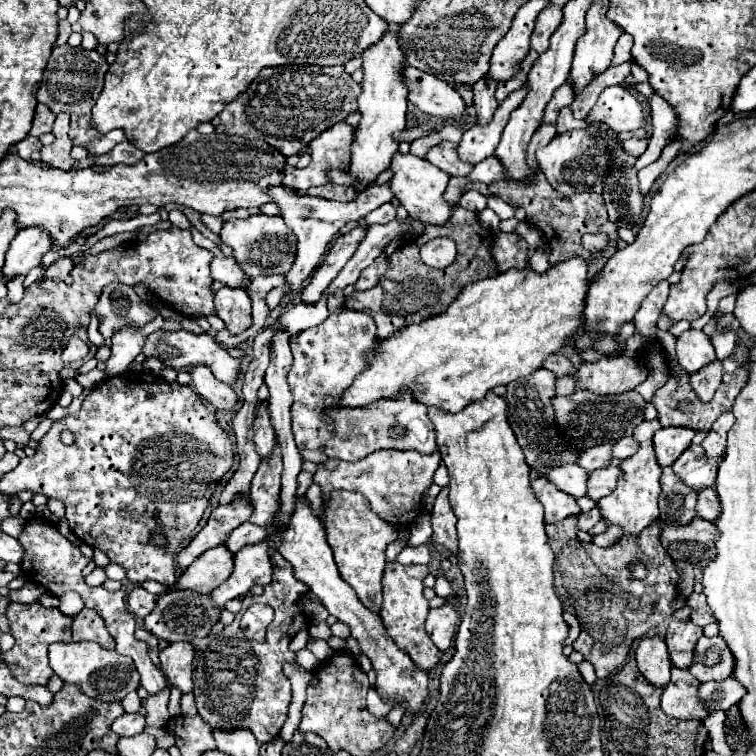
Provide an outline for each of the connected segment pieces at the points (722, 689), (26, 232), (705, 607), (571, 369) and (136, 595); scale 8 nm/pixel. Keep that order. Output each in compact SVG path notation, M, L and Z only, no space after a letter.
M727 678L723 682L705 682L699 688L699 696L709 710L723 710L727 712L745 696L745 686L739 684L735 678Z
M21 228L17 236L13 238L7 256L5 256L5 266L3 266L3 276L13 278L13 276L27 276L31 268L35 268L41 258L53 248L53 240L45 228Z
M691 594L689 598L687 598L687 602L685 602L689 608L691 608L691 616L689 616L689 620L693 622L693 624L697 624L697 626L707 626L707 624L711 624L711 622L717 622L715 620L715 616L713 616L713 610L709 608L709 604L707 604L707 600L705 600L705 596L703 594Z
M551 354L551 356L543 362L543 368L551 370L557 378L561 378L561 376L575 376L575 366L573 366L573 362L571 362L567 356L563 356L563 354Z
M141 586L133 588L129 592L129 598L127 598L127 604L129 604L129 610L139 616L139 618L145 618L157 604L157 596L155 594L149 594L147 590L143 590Z

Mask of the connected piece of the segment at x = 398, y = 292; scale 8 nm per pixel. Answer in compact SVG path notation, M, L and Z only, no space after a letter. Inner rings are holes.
M455 206L455 212L449 218L449 224L445 224L443 228L425 226L425 232L421 236L417 236L413 242L397 248L389 256L389 268L381 276L379 284L365 292L359 292L359 290L351 292L345 300L345 306L351 310L369 314L375 320L377 338L383 340L385 336L397 332L399 328L405 328L413 322L427 320L429 316L437 316L437 314L445 312L447 306L455 300L455 296L461 292L461 288L465 284L477 282L483 278L491 278L495 274L497 274L497 270L493 268L493 256L491 256L491 232L479 224L475 212ZM439 236L451 238L457 246L455 262L451 266L447 266L445 270L435 270L435 268L425 266L419 256L421 246Z

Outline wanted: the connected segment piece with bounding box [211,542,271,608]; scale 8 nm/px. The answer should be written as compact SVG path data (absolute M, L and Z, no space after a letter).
M267 542L247 544L235 554L233 574L211 592L217 606L225 606L227 600L243 596L251 586L267 586L271 582L271 558Z

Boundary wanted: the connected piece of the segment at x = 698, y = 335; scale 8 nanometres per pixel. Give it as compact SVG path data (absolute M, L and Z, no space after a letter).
M691 328L677 338L677 360L687 374L695 374L703 366L715 362L717 356L709 336L705 336L701 330Z

